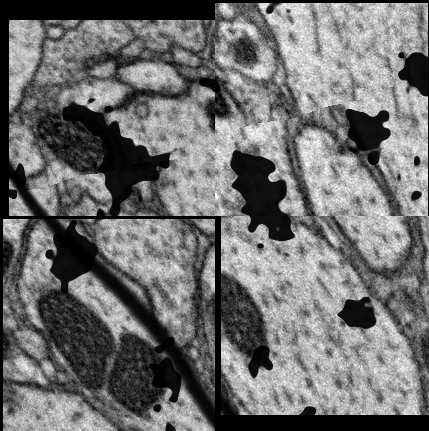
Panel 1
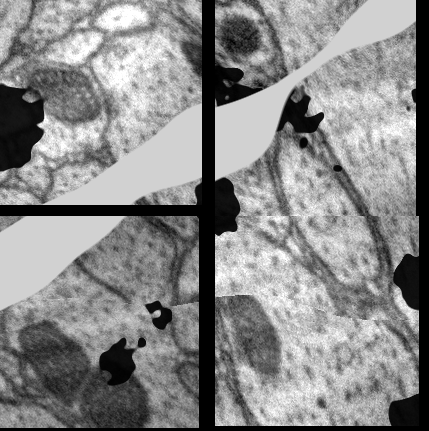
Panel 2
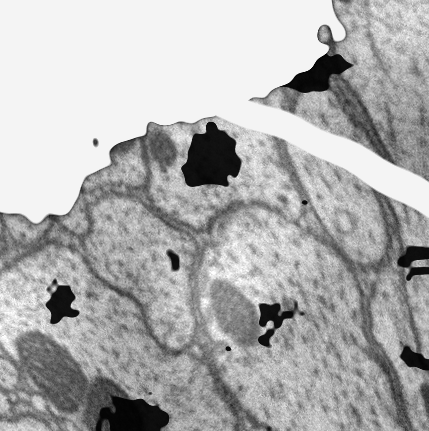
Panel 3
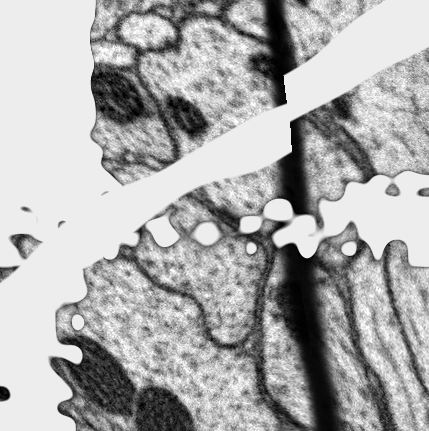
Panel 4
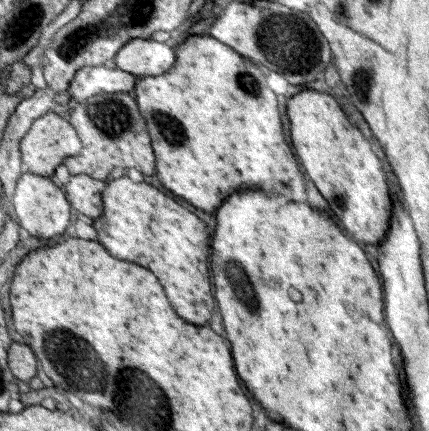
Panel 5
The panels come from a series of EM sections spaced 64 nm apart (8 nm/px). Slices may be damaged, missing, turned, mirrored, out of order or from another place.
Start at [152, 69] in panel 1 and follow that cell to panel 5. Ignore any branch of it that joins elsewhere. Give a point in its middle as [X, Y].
[141, 58]

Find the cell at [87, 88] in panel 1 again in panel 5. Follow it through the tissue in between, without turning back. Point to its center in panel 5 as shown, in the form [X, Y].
[90, 82]

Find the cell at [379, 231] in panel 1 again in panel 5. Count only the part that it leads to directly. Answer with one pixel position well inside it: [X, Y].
[341, 163]

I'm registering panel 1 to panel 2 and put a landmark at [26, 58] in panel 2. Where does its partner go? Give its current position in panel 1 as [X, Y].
[38, 105]

